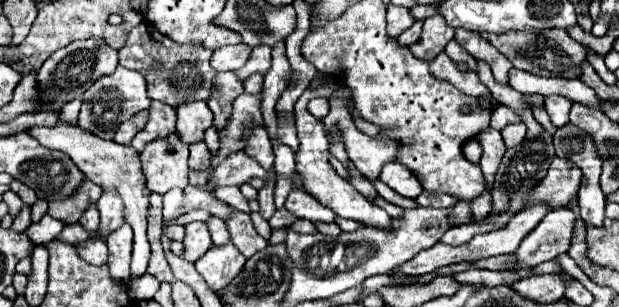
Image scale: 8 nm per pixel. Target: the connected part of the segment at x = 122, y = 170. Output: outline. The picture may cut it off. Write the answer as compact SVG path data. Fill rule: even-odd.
M59 123L57 127L33 127L29 133L45 147L57 149L67 153L73 163L85 173L87 179L91 179L95 185L99 185L103 191L117 191L123 207L125 207L125 223L131 225L133 229L133 261L131 261L131 275L139 277L145 273L147 263L149 263L149 241L145 235L147 229L147 209L149 209L149 195L151 191L145 185L145 177L141 173L141 163L139 163L139 153L133 151L133 147L117 145L115 141L103 141L97 139L95 135L85 135L79 127L69 127Z

